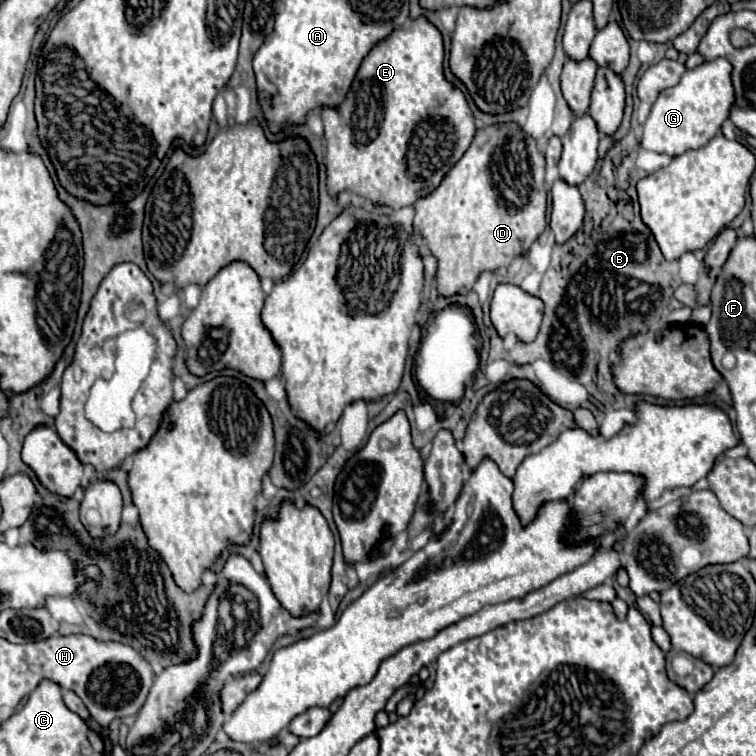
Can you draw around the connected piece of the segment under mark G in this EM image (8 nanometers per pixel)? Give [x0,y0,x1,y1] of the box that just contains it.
[641,58,735,156]

